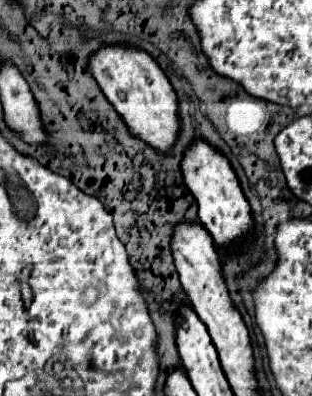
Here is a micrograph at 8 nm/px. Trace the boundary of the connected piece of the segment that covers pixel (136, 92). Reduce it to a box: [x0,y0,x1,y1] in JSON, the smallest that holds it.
[89,47,181,155]

